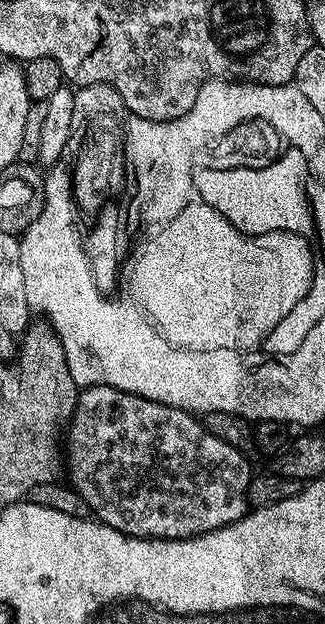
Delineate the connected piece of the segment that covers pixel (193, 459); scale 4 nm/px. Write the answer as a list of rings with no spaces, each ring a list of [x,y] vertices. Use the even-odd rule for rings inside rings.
[[[91,386],[80,391],[76,410],[71,417],[71,424],[73,424],[73,427],[69,430],[69,438],[73,441],[73,455],[69,458],[70,464],[73,465],[71,485],[74,490],[77,490],[83,496],[83,500],[87,500],[90,511],[100,521],[119,532],[129,534],[133,538],[164,538],[168,540],[198,538],[201,534],[219,530],[232,522],[239,521],[251,509],[249,485],[254,480],[255,470],[249,467],[249,462],[245,459],[248,457],[238,447],[219,440],[219,436],[215,436],[208,430],[204,421],[198,420],[187,410],[164,406],[158,402],[152,402],[110,386]]]

